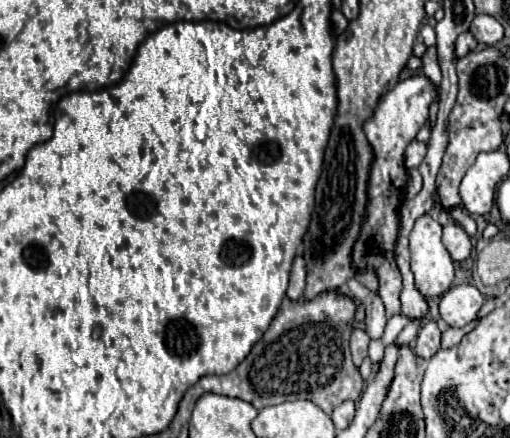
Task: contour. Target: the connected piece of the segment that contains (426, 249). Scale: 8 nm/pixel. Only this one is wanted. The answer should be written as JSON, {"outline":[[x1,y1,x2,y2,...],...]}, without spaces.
{"outline":[[423,214,415,220,415,226,409,236,409,248,411,248,411,272,415,276,415,288,429,300,431,296,441,296,451,288,455,268,453,258,449,256,447,248,441,242,441,224,435,222,429,214]]}

